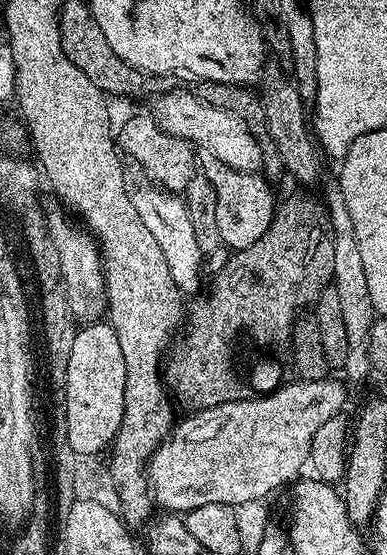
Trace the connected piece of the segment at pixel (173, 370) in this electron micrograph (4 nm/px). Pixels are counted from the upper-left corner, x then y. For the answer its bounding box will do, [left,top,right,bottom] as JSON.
[162,198,338,411]

